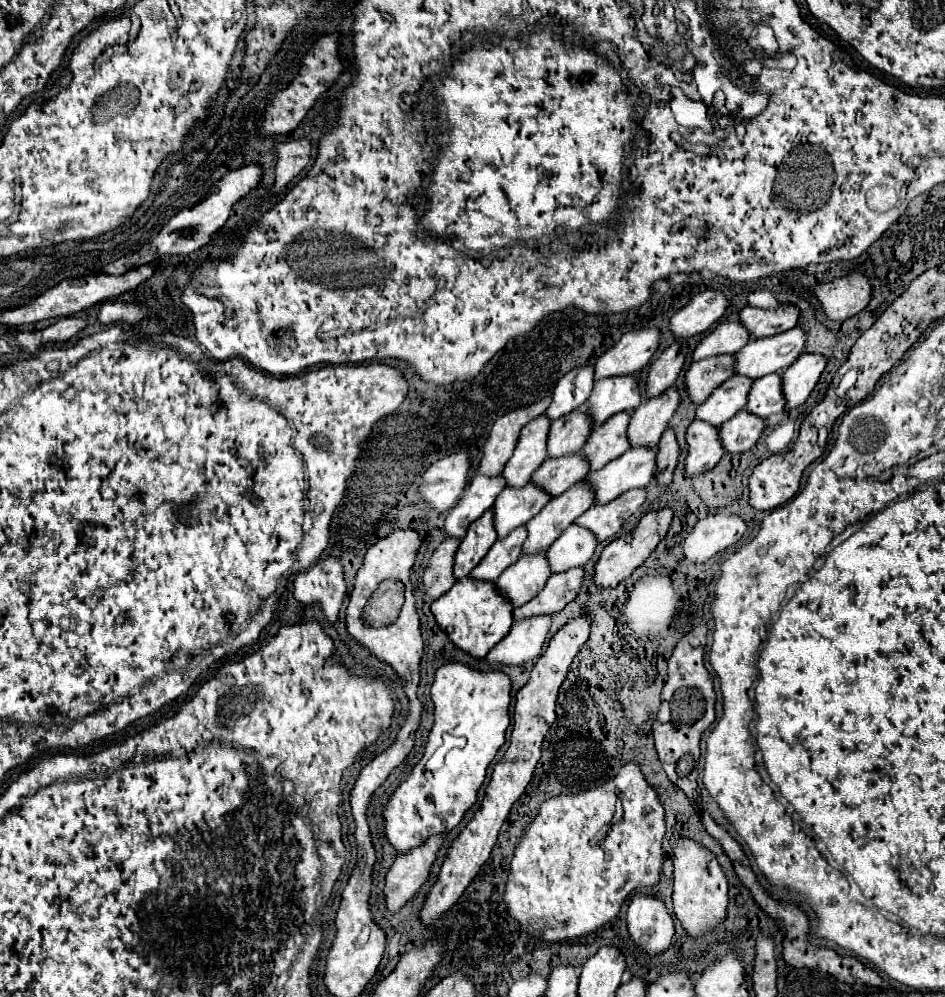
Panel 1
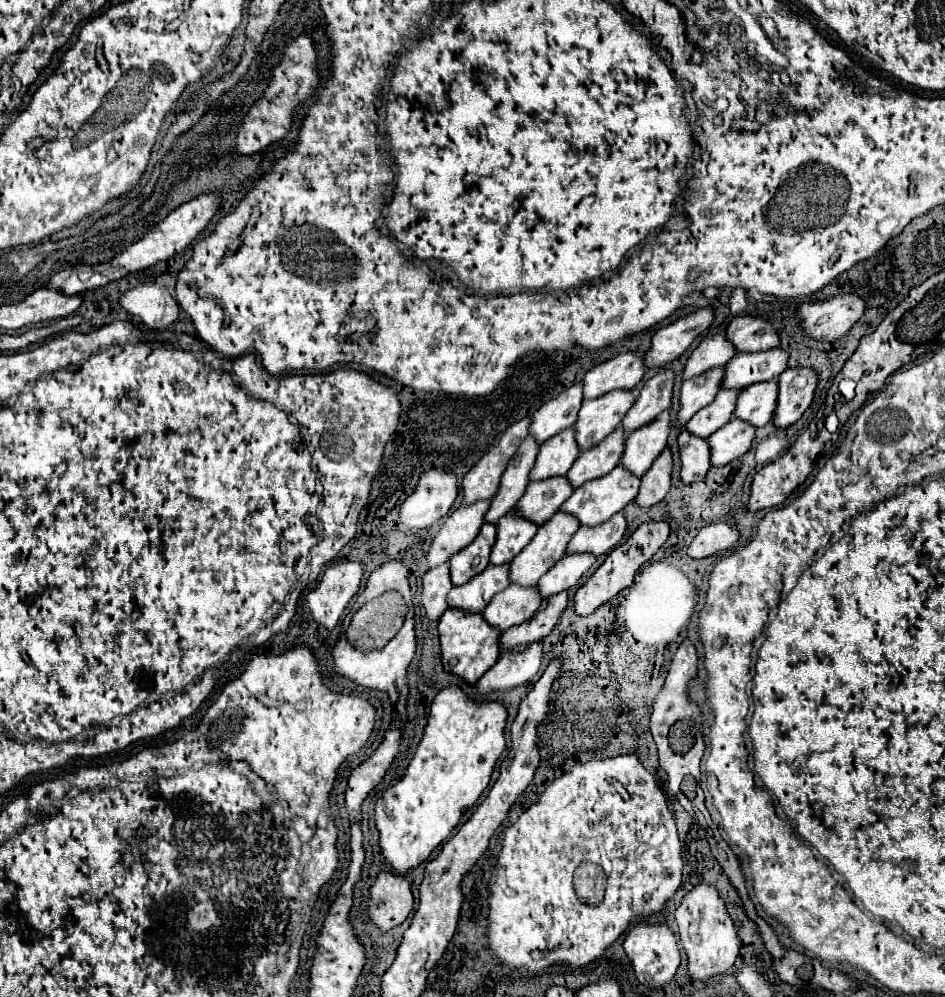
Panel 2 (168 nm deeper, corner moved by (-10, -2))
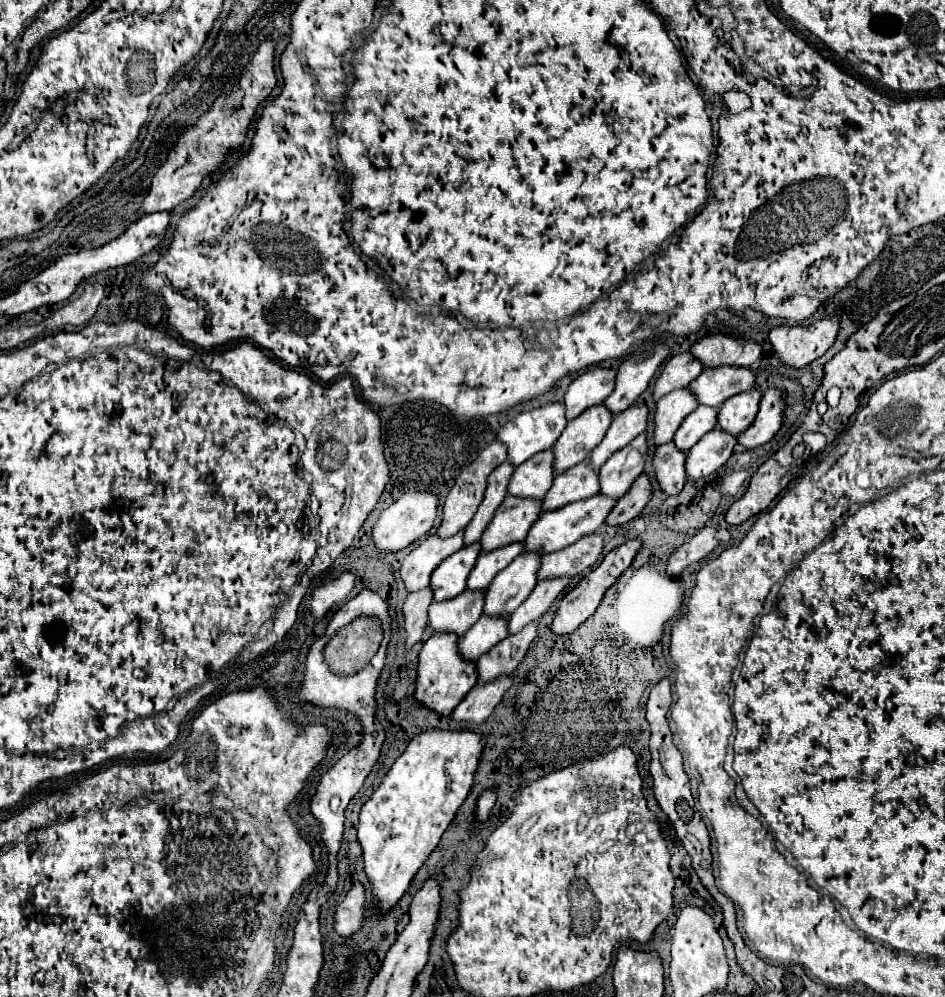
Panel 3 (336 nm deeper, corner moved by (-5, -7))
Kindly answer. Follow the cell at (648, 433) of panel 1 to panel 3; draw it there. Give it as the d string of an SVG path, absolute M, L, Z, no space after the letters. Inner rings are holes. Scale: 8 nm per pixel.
M641 433L627 447L613 453L609 461L599 469L599 491L609 497L623 497L633 485L633 481L643 473L647 451L647 433Z

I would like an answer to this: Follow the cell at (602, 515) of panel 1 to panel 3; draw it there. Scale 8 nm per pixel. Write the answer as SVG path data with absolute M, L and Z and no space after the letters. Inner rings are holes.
M599 533L585 535L577 543L553 551L549 555L541 557L541 569L537 573L537 579L549 579L549 577L561 577L561 575L581 575L589 567L593 567L605 547L605 539Z

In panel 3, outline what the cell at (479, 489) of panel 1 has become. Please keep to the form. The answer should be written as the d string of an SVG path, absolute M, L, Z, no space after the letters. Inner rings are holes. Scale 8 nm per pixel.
M463 529L461 533L455 533L453 537L437 537L429 535L423 539L403 561L401 565L401 577L409 591L419 591L429 585L431 573L435 567L447 559L449 555L463 549Z

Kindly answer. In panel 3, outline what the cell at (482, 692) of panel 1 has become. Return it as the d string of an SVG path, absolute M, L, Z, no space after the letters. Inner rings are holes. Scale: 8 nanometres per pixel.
M425 729L411 739L379 789L363 805L357 839L363 847L365 873L373 885L373 897L383 911L405 895L411 879L467 799L483 747L483 735L469 729Z

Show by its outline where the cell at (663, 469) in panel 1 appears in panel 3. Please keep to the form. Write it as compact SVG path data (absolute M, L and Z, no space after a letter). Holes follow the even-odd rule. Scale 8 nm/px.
M639 475L635 479L635 483L631 485L631 489L617 501L613 513L609 513L607 517L607 525L621 525L631 521L633 517L637 517L645 505L651 501L651 483L649 483L649 475Z

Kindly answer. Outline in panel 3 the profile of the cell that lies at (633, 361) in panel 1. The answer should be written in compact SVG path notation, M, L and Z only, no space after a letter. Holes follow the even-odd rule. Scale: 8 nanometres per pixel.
M595 367L573 379L573 383L565 393L567 419L571 421L585 409L603 403L605 397L609 397L609 393L613 391L615 379L617 379L617 369L613 367L611 369Z

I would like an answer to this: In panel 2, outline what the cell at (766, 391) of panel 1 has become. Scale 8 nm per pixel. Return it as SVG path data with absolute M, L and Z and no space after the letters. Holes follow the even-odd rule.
M758 382L740 390L736 400L734 418L752 424L754 428L770 424L774 416L774 404L778 402L778 382Z

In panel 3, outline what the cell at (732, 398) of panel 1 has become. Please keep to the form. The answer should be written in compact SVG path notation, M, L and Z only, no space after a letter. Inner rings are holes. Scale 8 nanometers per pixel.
M699 405L689 417L685 417L685 421L681 423L681 427L677 429L677 441L673 437L673 443L677 443L679 449L687 451L691 449L705 433L709 433L711 429L715 429L717 425L717 409L715 407L705 407Z

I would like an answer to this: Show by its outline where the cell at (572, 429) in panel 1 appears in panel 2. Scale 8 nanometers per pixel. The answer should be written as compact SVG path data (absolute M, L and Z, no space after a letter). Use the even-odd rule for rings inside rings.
M574 430L560 432L540 446L534 468L530 470L530 480L546 480L552 476L566 476L574 460L580 456L574 444Z

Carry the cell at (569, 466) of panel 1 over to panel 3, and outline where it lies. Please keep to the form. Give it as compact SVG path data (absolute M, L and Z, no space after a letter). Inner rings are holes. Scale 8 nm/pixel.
M507 495L481 537L483 551L491 551L513 541L523 541L539 515L541 501L525 501L525 497Z

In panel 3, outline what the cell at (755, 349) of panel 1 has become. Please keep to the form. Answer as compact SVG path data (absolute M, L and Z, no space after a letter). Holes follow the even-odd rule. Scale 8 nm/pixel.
M721 365L717 369L705 369L689 389L695 393L697 401L709 407L721 407L729 397L749 391L755 387L757 373L753 369L733 369L731 365Z

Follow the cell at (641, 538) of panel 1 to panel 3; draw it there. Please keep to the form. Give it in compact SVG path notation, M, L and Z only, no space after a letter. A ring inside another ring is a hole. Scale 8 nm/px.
M629 539L627 543L619 545L619 547L613 549L611 553L607 553L605 559L601 561L601 565L595 567L593 571L589 571L589 573L579 581L579 585L573 587L573 589L569 589L569 593L561 599L559 611L557 611L557 615L555 615L553 623L551 623L551 631L553 631L553 633L561 633L561 635L573 633L587 617L591 617L591 615L595 613L595 609L599 607L599 603L601 603L605 591L607 591L611 585L617 583L617 579L619 579L619 577L623 575L623 571L633 563L635 555L637 555L641 549L643 549L643 541L641 541L641 539Z

